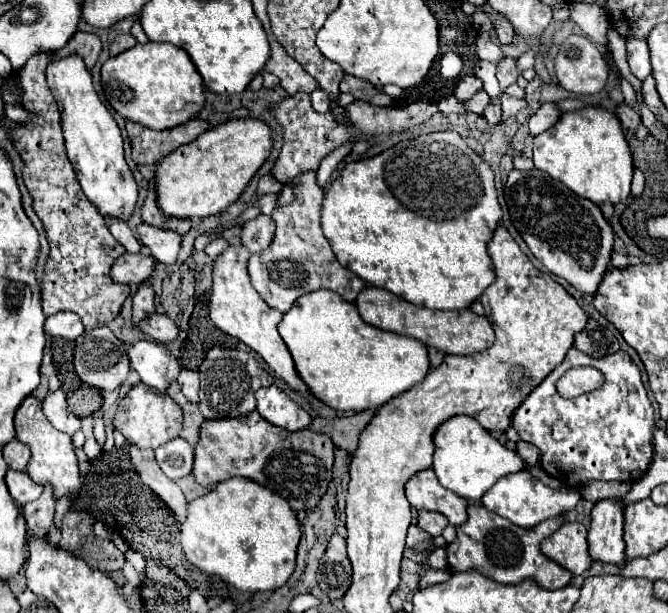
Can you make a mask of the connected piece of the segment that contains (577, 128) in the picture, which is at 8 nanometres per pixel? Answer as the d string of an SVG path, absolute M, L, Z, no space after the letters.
M599 105L561 113L561 121L535 137L533 161L537 169L549 173L553 179L573 189L573 193L591 199L593 203L619 203L629 197L633 179L631 147L617 115Z

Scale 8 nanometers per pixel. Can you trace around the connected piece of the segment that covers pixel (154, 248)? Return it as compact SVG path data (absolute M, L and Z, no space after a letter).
M141 223L137 227L137 233L139 233L139 241L145 247L149 247L151 255L159 263L165 263L165 265L175 263L183 235L179 235L175 231L167 231L167 229L157 229L147 223Z

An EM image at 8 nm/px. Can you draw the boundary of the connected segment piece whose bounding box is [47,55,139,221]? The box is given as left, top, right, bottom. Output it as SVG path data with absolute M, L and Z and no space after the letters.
M73 55L69 61L57 61L47 69L47 81L61 111L61 125L65 135L67 157L75 169L77 181L85 197L95 205L103 217L129 221L137 203L137 183L123 157L123 137L107 107L99 101L91 75L81 57Z

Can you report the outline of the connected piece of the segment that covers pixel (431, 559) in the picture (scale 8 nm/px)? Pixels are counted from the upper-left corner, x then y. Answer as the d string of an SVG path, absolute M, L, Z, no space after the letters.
M445 547L435 549L429 557L427 557L427 567L429 569L447 569L447 557L445 557Z

